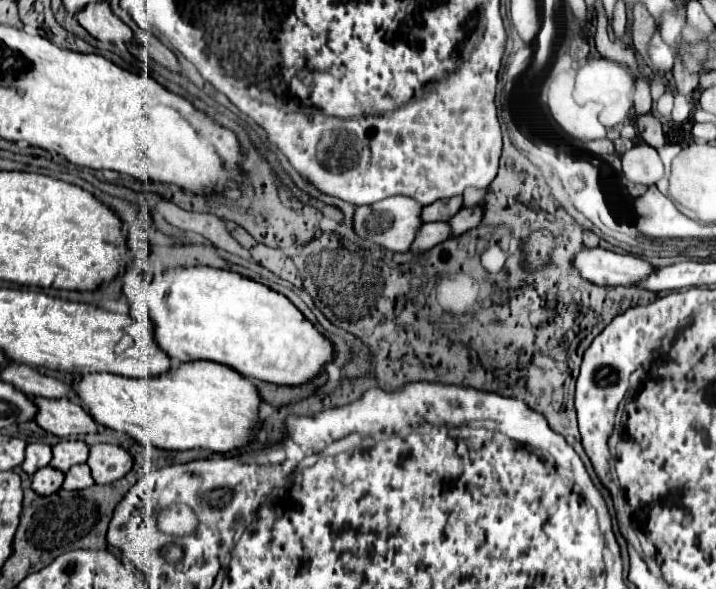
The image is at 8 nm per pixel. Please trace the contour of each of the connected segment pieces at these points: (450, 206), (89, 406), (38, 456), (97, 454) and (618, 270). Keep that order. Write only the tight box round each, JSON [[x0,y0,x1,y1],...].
[[422,196,462,222],[72,360,260,452],[22,442,52,474],[86,444,134,484],[572,248,652,286]]

